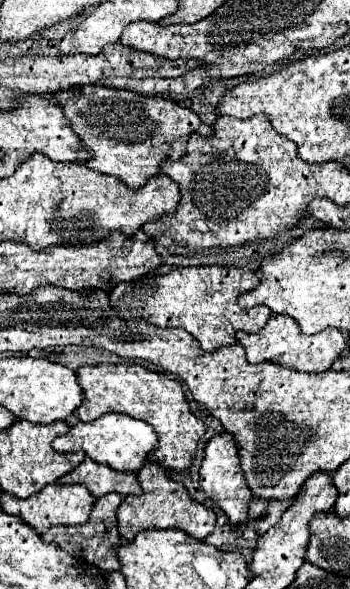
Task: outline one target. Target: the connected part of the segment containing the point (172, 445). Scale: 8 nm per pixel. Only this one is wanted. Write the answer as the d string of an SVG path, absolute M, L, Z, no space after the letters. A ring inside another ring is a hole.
M87 365L77 369L77 381L85 391L83 405L75 411L81 421L89 423L103 413L127 413L153 425L155 433L159 435L159 445L149 453L149 461L173 471L185 471L191 465L195 459L197 441L205 433L205 425L189 409L183 387L177 379L153 373L141 365Z

